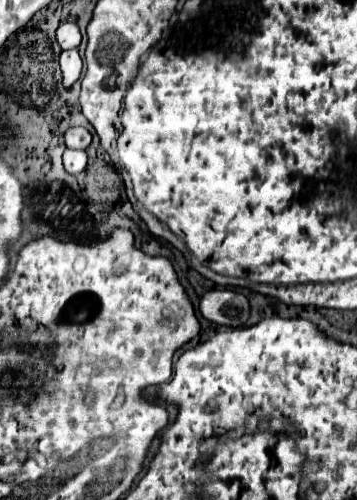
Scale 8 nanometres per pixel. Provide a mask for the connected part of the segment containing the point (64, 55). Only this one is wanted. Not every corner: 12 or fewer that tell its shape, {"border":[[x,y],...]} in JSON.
{"border":[[78,51],[60,53],[62,85],[70,89],[82,71]]}

